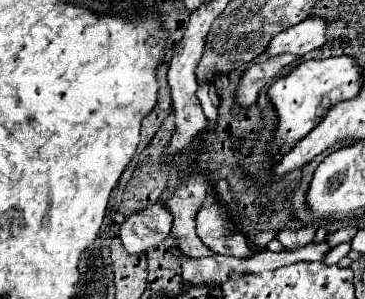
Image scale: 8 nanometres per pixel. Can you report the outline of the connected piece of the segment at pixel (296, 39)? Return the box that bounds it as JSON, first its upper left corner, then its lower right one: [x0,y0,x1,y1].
[250,19,326,65]

